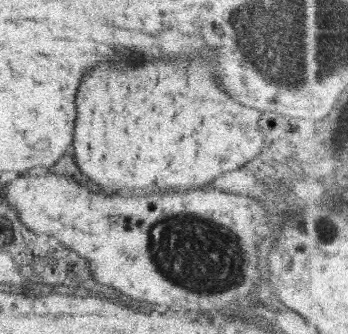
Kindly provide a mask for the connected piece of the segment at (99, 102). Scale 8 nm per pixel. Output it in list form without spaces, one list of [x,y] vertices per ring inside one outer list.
[[[208,53],[206,59],[198,55],[140,61],[140,65],[138,61],[128,61],[124,65],[98,65],[84,73],[76,95],[76,107],[78,115],[71,143],[74,146],[74,161],[84,175],[106,187],[106,191],[102,191],[106,194],[108,187],[140,191],[150,191],[156,187],[182,187],[182,191],[207,189],[222,173],[257,162],[264,144],[263,129],[259,124],[262,112],[244,107],[220,89],[214,53]]]

